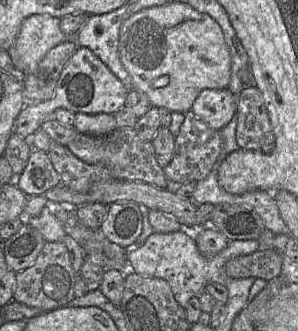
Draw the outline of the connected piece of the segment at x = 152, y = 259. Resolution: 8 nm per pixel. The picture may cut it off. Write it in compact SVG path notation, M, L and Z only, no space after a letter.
M181 229L169 233L151 234L142 245L135 245L127 249L129 270L144 276L164 279L168 282L175 300L185 308L189 300L200 297L205 287L210 283L225 285L233 279L225 272L226 263L237 256L248 255L259 249L257 240L231 240L217 255L204 257L197 248L195 240Z

